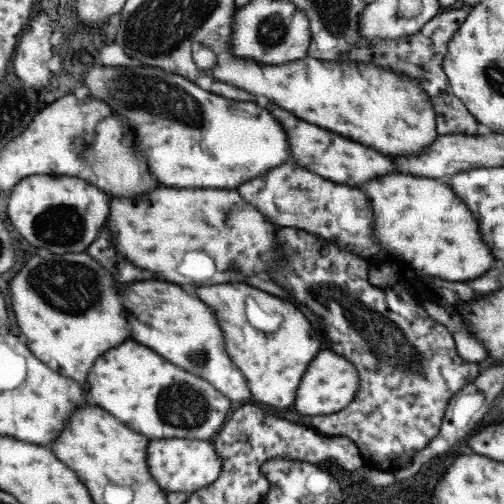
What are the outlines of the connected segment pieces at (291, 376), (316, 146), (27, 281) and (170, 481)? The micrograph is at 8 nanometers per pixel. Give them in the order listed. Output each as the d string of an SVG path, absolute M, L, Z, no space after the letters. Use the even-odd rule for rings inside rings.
M246 282L199 286L195 288L195 294L203 304L207 304L207 308L216 318L216 323L225 337L225 353L247 381L250 398L263 404L267 402L268 406L277 408L289 406L294 401L299 381L309 362L324 347L320 333L312 328L311 323L293 303L251 287ZM249 297L265 312L278 312L281 315L277 330L261 332L249 324L245 314L245 299Z
M257 97L255 103L257 106L269 110L269 114L272 114L272 117L281 125L286 136L291 163L318 174L325 180L350 187L357 187L361 183L367 182L369 178L377 178L377 176L384 174L395 174L393 164L385 156L377 154L375 150L365 148L357 142L345 140L345 138L341 138L333 132L311 126L311 124L299 120L290 112L274 105L274 103L270 103L265 97Z
M49 254L44 258L31 256L9 280L7 296L19 337L31 355L53 372L83 386L93 360L129 338L115 288L109 272L87 254Z
M163 438L147 442L147 468L159 488L190 494L206 487L217 478L221 472L221 458L215 454L211 439Z

